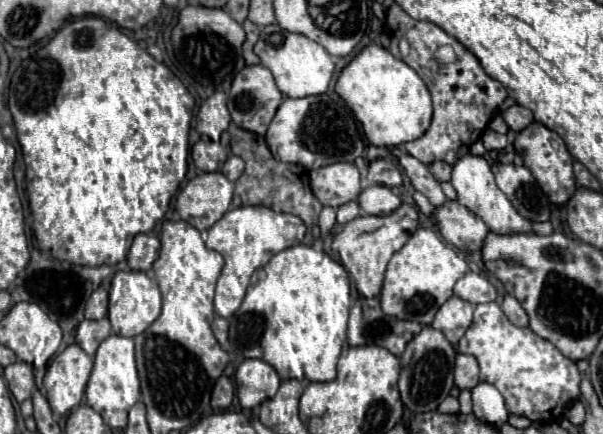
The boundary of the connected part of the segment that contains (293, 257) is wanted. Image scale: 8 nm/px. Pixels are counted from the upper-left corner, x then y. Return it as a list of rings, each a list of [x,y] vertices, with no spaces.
[[[293,245],[253,273],[247,295],[239,311],[231,317],[231,341],[233,349],[243,357],[263,359],[273,365],[282,381],[306,379],[309,381],[333,381],[337,375],[337,361],[347,339],[347,317],[351,309],[349,297],[349,275],[341,263],[331,259],[327,253],[317,251],[309,245]]]

